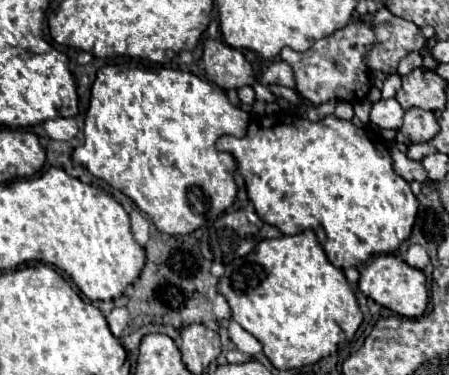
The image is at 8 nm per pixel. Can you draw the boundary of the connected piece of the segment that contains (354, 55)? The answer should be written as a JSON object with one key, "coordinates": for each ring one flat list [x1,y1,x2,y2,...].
{"coordinates":[[352,20,342,30,314,42,314,46,306,52,282,48,280,58,288,62,296,74,296,92,310,100,314,106,324,104,328,100,356,104,358,100,366,100,368,90,372,86,370,72,364,64,364,54,372,50,372,44,374,44,372,28,368,28,368,24,360,20]]}

